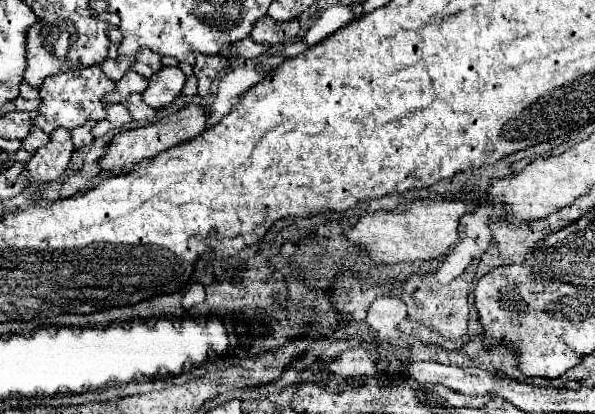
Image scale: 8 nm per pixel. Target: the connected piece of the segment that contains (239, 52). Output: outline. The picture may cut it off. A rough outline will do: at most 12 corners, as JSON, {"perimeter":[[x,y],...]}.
{"perimeter":[[252,40],[236,42],[230,46],[232,56],[254,58],[260,56],[266,46]]}

